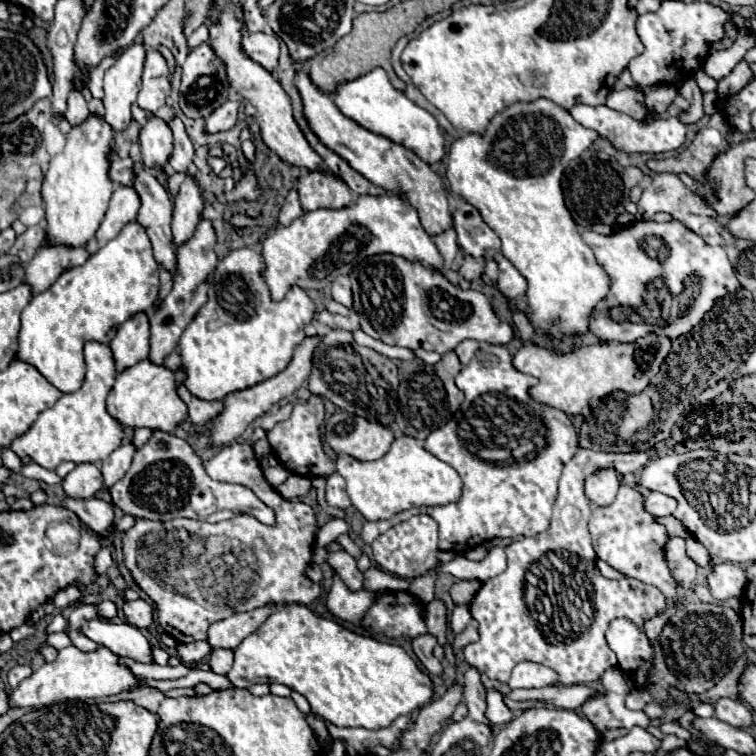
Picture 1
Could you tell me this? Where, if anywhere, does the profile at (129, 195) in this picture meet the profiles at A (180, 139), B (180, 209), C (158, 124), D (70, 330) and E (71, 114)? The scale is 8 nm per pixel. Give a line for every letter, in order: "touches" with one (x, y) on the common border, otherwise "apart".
A: apart
B: apart
C: apart
D: touches (114, 237)
E: apart

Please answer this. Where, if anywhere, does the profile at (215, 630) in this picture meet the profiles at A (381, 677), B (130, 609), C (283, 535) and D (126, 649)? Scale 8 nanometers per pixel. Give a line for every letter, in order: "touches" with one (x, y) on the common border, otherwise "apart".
A: touches (257, 628)
B: apart
C: touches (236, 613)
D: apart

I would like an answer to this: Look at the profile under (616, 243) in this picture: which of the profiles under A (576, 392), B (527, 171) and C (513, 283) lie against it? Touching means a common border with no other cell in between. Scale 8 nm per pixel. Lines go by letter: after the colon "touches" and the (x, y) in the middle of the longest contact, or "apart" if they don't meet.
A: touches (638, 338)
B: touches (603, 269)
C: apart

